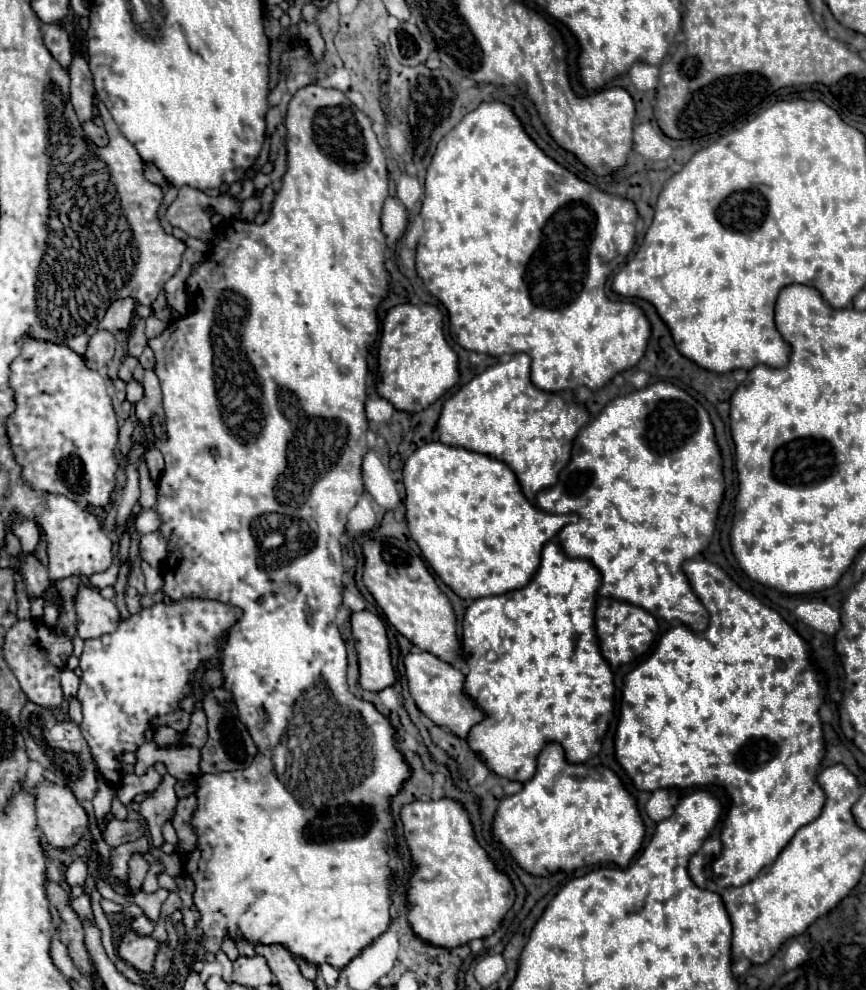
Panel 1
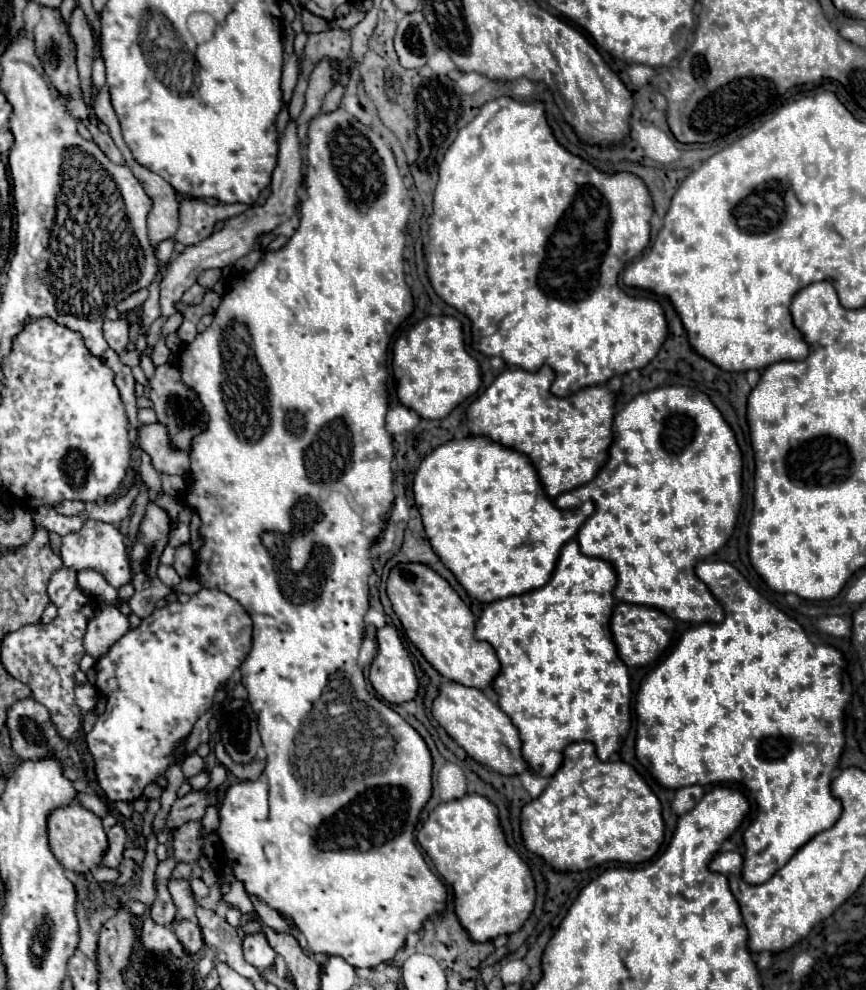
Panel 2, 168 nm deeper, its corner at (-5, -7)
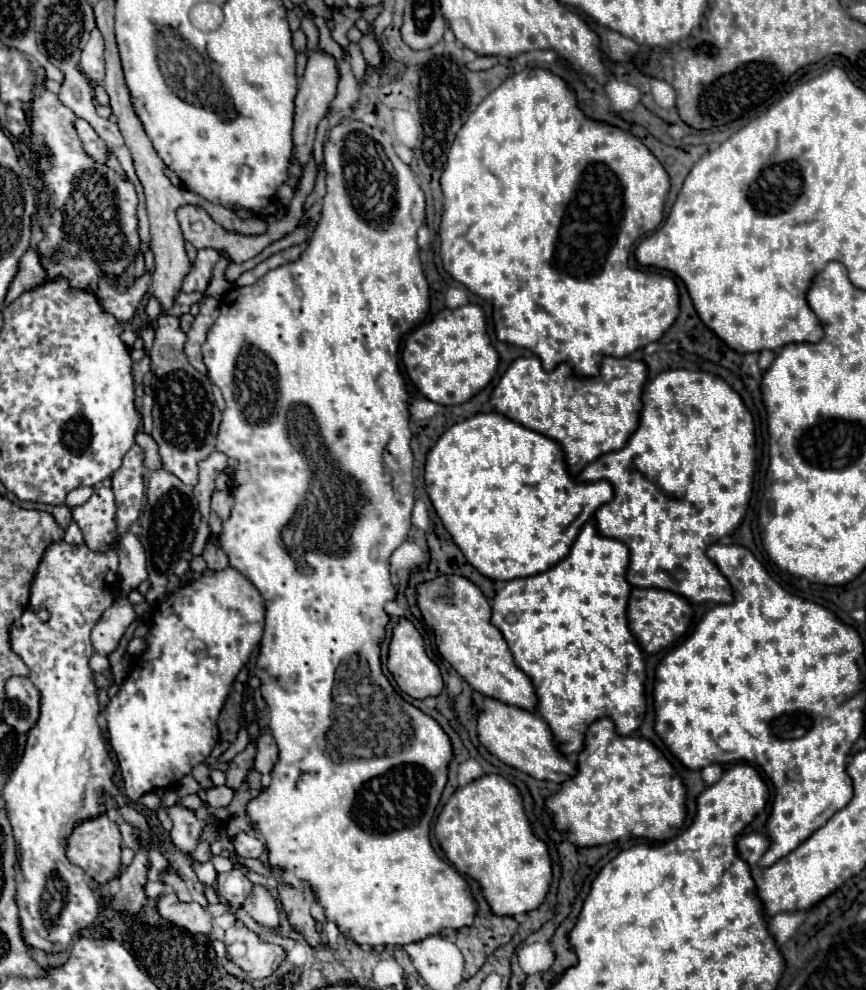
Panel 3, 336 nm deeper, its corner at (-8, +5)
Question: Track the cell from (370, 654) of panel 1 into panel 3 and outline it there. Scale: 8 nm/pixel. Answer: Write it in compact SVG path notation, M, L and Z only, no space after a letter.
M402 620L394 628L392 642L390 642L390 648L388 648L388 670L392 672L392 676L394 676L396 684L400 686L400 690L406 692L412 698L418 698L418 700L424 700L428 696L438 696L444 688L442 674L440 674L438 666L426 654L424 638L416 630L416 626L408 620Z

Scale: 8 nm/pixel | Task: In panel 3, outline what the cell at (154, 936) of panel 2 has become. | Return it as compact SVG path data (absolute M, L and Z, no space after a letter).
M170 890L166 896L158 900L158 912L164 920L192 934L212 932L212 914L198 902L180 902L174 890Z

